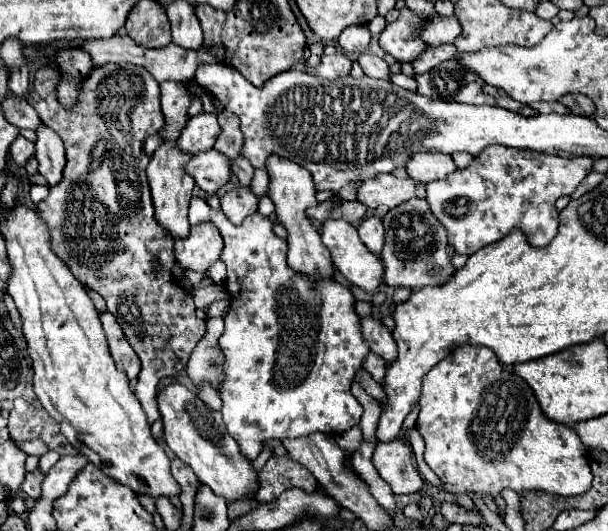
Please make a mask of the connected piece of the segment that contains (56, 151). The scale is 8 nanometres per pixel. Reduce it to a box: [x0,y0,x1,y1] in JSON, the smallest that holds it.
[35,123,65,187]

